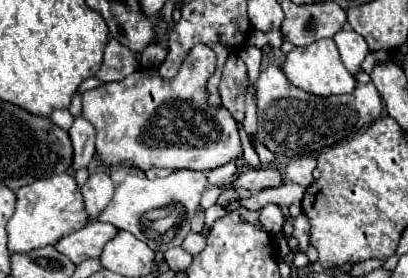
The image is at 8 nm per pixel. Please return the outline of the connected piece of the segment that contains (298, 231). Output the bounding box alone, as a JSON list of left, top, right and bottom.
[293,213,309,251]

